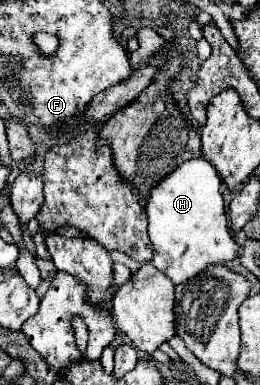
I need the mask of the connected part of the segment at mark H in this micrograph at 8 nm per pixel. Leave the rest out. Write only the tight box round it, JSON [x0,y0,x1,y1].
[146,157,240,285]

